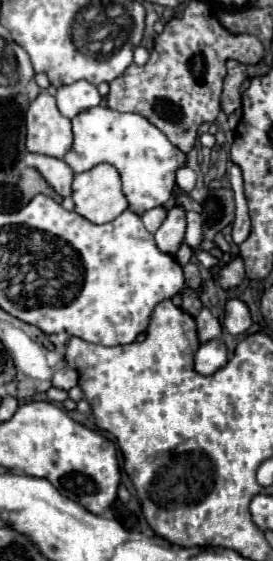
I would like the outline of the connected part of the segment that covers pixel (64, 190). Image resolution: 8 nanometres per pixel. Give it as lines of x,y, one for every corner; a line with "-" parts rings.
27,153
23,159
23,165
35,167
61,197
71,195
71,183
75,173
71,171
71,167
67,167
63,159
55,159
55,157
39,155
39,153

